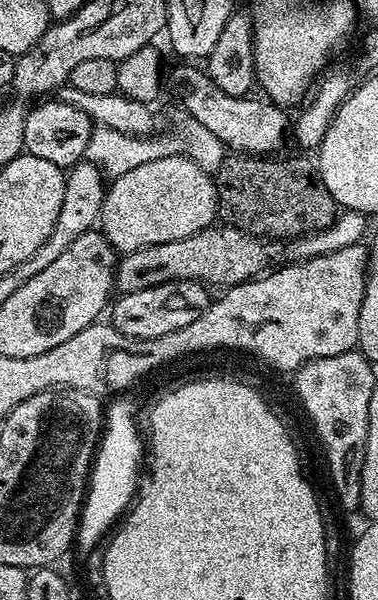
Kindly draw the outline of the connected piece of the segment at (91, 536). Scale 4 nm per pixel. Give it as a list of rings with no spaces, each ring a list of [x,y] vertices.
[[[117,397],[105,409],[105,423],[101,440],[97,445],[96,457],[93,460],[92,472],[89,476],[88,491],[85,492],[84,504],[76,528],[74,550],[82,558],[99,547],[100,543],[98,542],[105,539],[105,536],[135,499],[140,480],[138,468],[140,466],[141,469],[143,461],[142,440],[134,418],[136,406],[128,398],[130,397]]]

